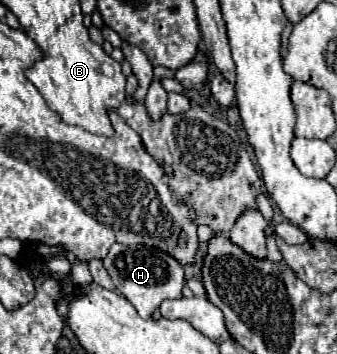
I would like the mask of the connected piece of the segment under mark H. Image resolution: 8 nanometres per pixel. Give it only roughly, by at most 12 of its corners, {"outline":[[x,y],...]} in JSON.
{"outline":[[113,244],[115,288],[151,318],[181,298],[183,266],[149,246]]}

